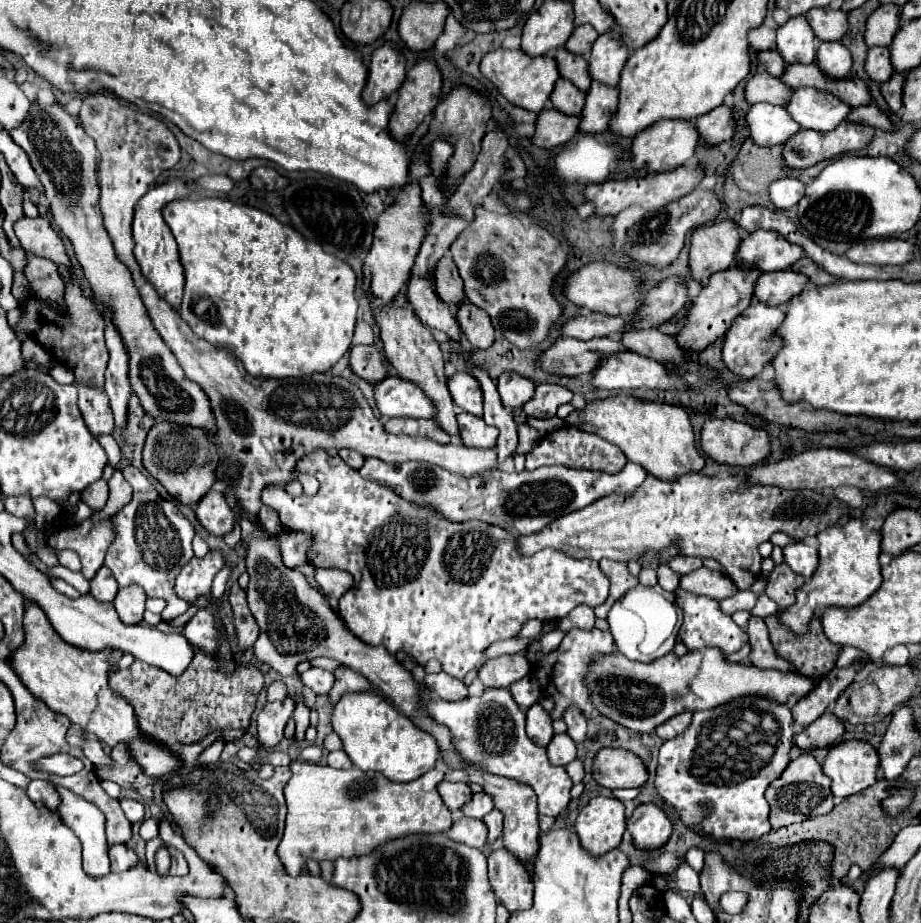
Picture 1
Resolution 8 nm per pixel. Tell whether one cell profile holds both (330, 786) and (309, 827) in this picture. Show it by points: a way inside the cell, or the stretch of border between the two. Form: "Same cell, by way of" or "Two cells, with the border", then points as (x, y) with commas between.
Same cell, by way of (320, 808)

